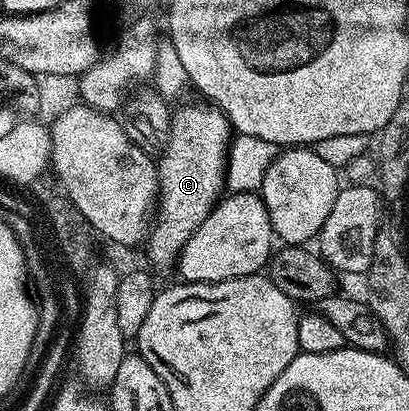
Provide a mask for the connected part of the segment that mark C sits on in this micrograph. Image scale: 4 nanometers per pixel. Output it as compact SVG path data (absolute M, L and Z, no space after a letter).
M195 99L192 105L183 105L176 108L171 115L171 130L169 131L169 143L163 150L157 161L159 170L159 196L157 198L157 208L153 213L153 224L147 234L145 250L147 257L159 269L167 269L176 264L179 259L179 252L189 235L205 223L209 211L213 208L219 198L225 193L225 179L227 173L227 154L233 138L231 124L227 122L227 117L206 99Z

